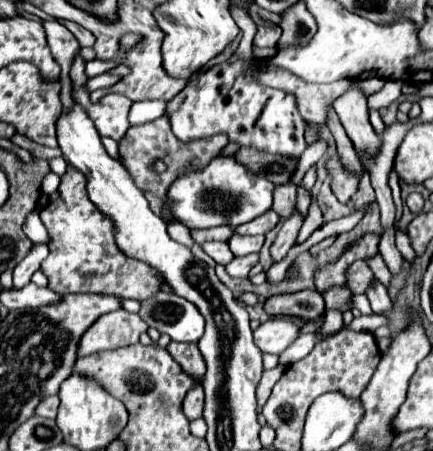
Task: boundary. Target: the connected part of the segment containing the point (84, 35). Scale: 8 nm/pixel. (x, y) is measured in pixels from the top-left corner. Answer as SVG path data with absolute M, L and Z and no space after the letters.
M63 22L63 26L67 26L71 32L73 32L73 36L79 40L79 44L81 44L81 48L85 48L85 46L93 46L93 42L95 42L95 38L93 38L93 34L89 32L89 30L85 30L85 28L81 28L81 26L77 26L75 22Z

